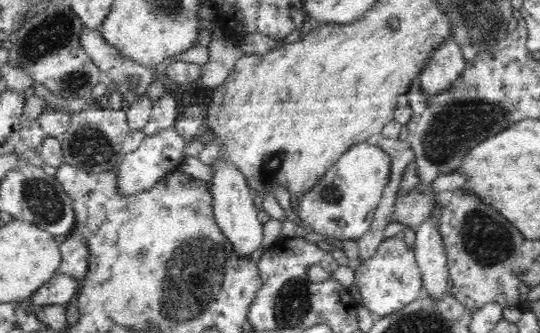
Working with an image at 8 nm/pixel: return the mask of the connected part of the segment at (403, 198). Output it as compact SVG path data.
M424 191L399 194L391 211L390 222L418 228L427 220L433 207L432 198Z

